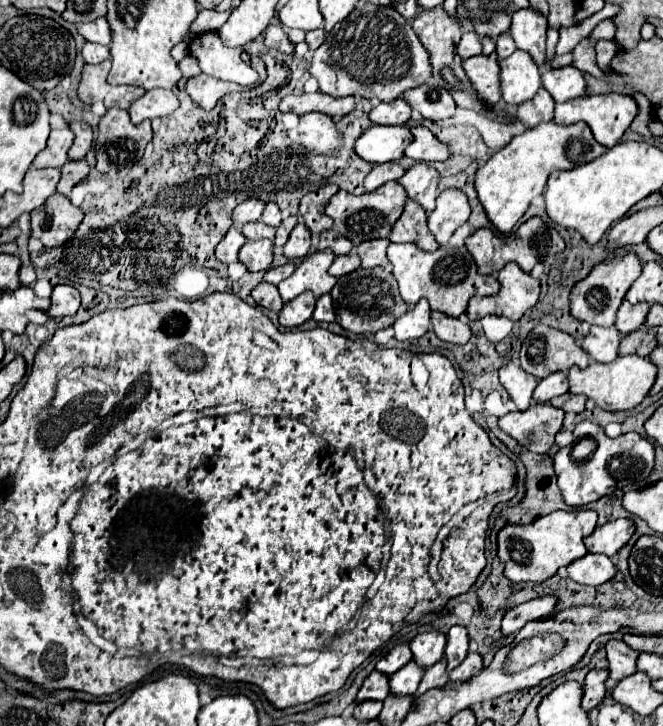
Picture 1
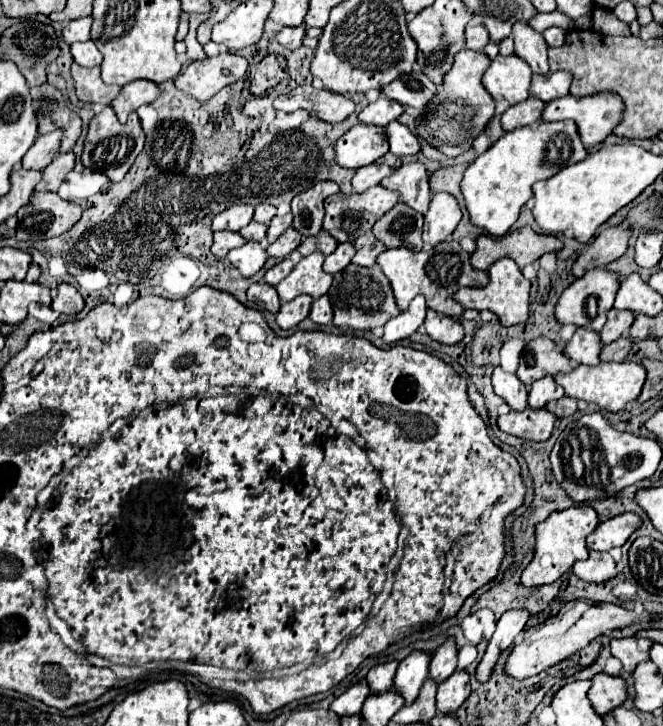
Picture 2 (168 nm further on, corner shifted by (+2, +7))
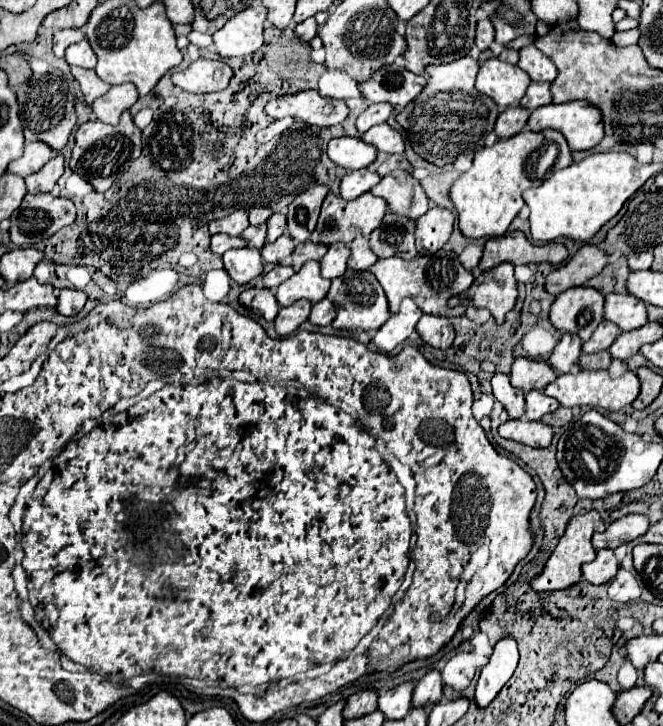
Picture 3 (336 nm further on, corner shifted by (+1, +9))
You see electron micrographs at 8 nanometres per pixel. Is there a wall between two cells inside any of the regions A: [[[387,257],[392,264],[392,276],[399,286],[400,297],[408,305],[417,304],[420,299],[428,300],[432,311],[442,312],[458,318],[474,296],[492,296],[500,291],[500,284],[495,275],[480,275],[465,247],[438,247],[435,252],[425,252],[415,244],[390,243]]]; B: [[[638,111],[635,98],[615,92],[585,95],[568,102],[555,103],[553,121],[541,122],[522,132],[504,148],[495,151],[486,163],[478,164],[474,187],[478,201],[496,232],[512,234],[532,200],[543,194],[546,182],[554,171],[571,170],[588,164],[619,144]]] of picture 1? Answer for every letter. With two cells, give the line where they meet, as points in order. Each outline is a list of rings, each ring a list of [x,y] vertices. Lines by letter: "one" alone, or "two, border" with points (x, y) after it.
A: one
B: two, border (552, 121), (559, 124), (583, 121), (593, 137), (607, 148)

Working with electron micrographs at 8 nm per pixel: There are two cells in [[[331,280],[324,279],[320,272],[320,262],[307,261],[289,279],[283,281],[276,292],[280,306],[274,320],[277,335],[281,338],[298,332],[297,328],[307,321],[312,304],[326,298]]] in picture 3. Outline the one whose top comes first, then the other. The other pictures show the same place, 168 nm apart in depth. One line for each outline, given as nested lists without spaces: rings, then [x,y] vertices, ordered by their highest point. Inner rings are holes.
[[[311,260],[305,262],[299,271],[283,281],[274,295],[280,307],[293,305],[299,299],[308,299],[314,304],[326,298],[330,285],[331,280],[321,276],[320,262]]]
[[[299,299],[299,301],[288,305],[287,307],[280,307],[277,317],[274,320],[274,327],[277,335],[281,338],[298,332],[297,328],[303,322],[307,321],[311,313],[312,304],[308,299]]]

